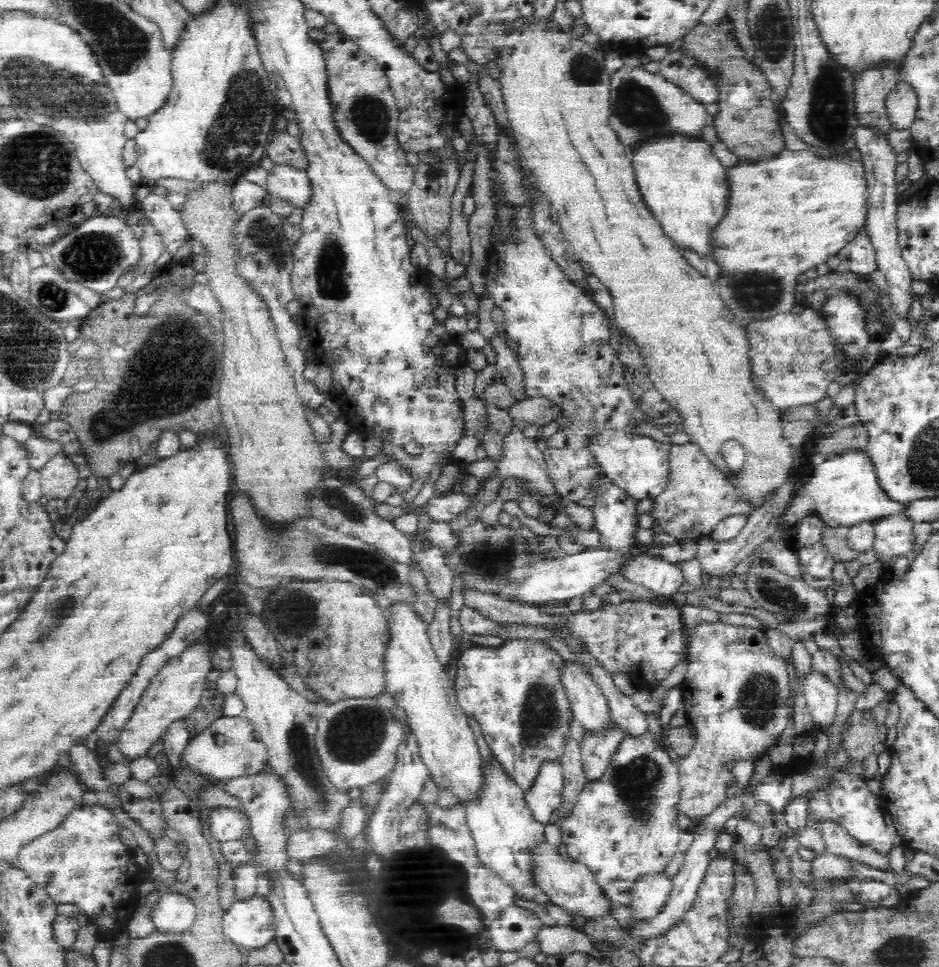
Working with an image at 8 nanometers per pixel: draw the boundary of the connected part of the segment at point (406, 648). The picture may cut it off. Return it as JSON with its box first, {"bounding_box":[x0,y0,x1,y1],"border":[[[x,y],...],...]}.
{"bounding_box":[383,601,481,804],"border":[[[391,601],[392,608],[390,608],[390,616],[386,618],[386,627],[388,627],[388,642],[385,645],[385,654],[383,661],[384,668],[384,682],[385,682],[385,692],[392,696],[394,699],[395,706],[403,708],[407,714],[407,724],[413,730],[415,734],[416,740],[418,741],[419,753],[422,757],[423,763],[427,766],[429,770],[429,776],[431,779],[439,786],[439,788],[449,788],[458,798],[460,798],[460,804],[465,801],[472,801],[473,797],[476,796],[476,790],[480,788],[481,784],[481,774],[480,774],[480,766],[481,766],[481,756],[480,751],[478,750],[478,745],[476,744],[476,740],[474,739],[474,733],[468,723],[467,714],[460,708],[460,705],[457,701],[457,696],[455,695],[454,688],[450,684],[447,673],[443,670],[443,667],[438,662],[438,658],[436,657],[435,650],[433,649],[429,634],[428,627],[429,624],[427,620],[423,619],[423,616],[420,616],[418,612],[412,607],[412,605],[408,605],[406,601]]]}

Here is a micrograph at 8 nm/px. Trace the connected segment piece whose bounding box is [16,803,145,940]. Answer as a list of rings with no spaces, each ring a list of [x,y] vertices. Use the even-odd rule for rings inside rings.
[[[78,805],[56,828],[25,844],[18,853],[16,865],[36,881],[56,904],[73,904],[96,926],[101,940],[116,935],[136,910],[138,888],[144,883],[143,863],[139,851],[130,850],[120,841],[119,827],[110,810],[102,805]]]

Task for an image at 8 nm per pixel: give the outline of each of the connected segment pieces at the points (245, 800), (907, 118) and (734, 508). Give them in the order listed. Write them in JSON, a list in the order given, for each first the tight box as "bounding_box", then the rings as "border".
[{"bounding_box":[220,772,290,900],"border":[[[260,772],[250,776],[239,776],[238,778],[228,779],[220,782],[220,787],[228,794],[236,796],[242,802],[242,812],[248,817],[249,828],[255,836],[259,851],[253,860],[253,865],[257,870],[256,894],[263,900],[268,900],[268,873],[272,868],[287,868],[287,852],[285,843],[287,842],[282,820],[284,813],[290,808],[290,797],[284,779],[275,772]]]},{"bounding_box":[885,80,918,130],"border":[[[900,80],[886,96],[885,108],[890,126],[896,130],[908,130],[915,120],[918,104],[914,88]]]},{"bounding_box":[649,443,750,540],"border":[[[694,443],[671,445],[668,484],[655,499],[649,514],[655,525],[677,540],[700,540],[708,537],[719,522],[732,515],[750,515],[748,504],[736,498],[736,490],[726,481],[726,475],[718,469],[700,447]]]}]

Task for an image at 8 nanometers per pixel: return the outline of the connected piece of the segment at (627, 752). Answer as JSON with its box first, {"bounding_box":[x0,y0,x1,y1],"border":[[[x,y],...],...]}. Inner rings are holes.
{"bounding_box":[555,731,681,905],"border":[[[648,731],[640,736],[626,736],[615,750],[606,772],[598,780],[587,780],[578,796],[577,806],[564,812],[555,822],[562,831],[562,840],[567,855],[572,860],[585,864],[592,872],[604,897],[612,904],[628,905],[629,889],[638,876],[646,872],[664,872],[668,862],[678,852],[681,830],[676,823],[679,811],[681,784],[675,756],[666,746],[656,743],[654,734]]]}

